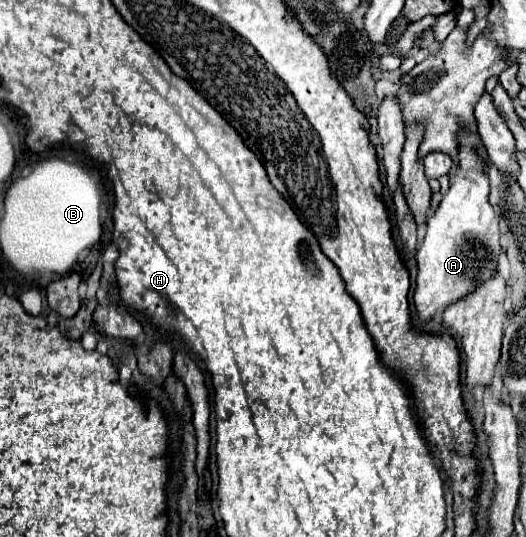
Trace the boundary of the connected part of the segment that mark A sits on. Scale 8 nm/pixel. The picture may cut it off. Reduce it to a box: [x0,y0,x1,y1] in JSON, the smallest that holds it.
[414,132,500,320]

